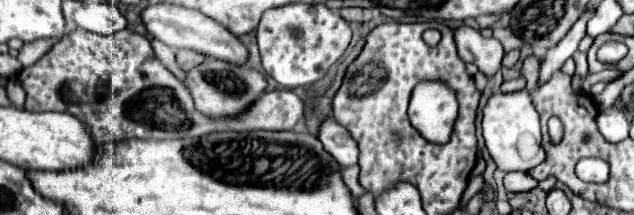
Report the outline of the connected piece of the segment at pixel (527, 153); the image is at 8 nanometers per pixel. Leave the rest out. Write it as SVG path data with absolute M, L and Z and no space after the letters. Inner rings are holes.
M528 90L512 92L512 94L502 94L502 92L494 94L484 108L482 126L484 126L486 148L500 170L504 170L504 172L512 172L512 170L528 172L544 160L546 152L542 146L538 112L532 106Z

